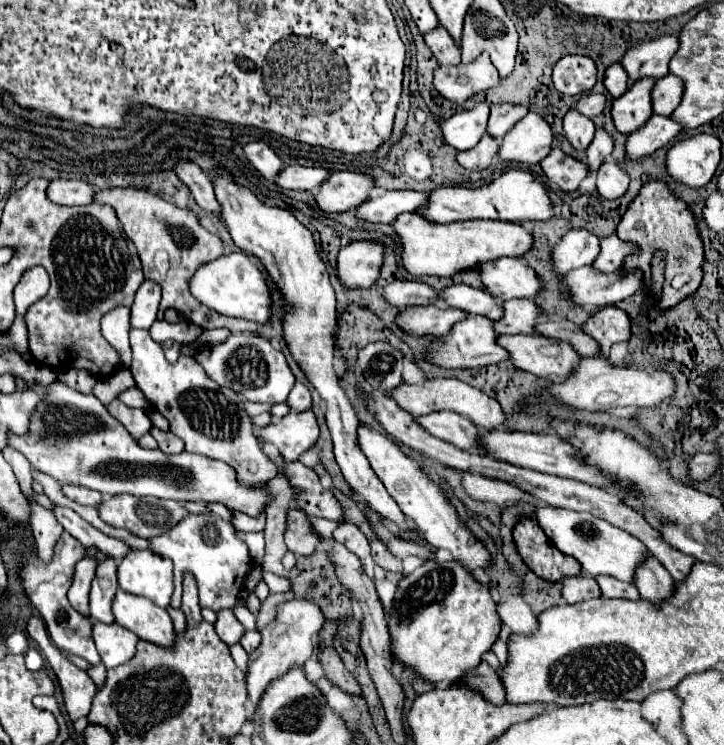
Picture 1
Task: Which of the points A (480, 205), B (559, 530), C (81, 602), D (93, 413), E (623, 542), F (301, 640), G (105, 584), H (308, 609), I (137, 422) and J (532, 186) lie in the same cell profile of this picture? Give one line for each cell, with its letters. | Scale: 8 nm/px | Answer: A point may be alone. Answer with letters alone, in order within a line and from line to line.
A J
B E
C
D
F H
G
I

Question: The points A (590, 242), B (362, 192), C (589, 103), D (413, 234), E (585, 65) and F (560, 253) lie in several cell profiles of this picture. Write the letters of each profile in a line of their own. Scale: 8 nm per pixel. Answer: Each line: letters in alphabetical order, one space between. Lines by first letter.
A F
B
C
D
E

